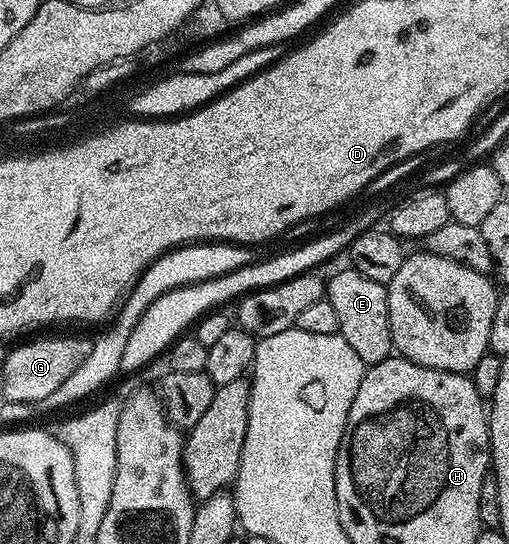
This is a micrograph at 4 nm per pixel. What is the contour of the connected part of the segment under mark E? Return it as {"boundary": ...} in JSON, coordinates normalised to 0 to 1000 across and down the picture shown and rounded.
{"boundary":[[[684,487],[678,489],[678,498],[660,498],[652,507],[642,507],[640,548],[648,553],[648,561],[656,561],[656,575],[664,583],[664,612],[680,627],[680,634],[688,634],[688,642],[695,642],[703,656],[711,656],[715,669],[741,667],[772,651],[774,640],[766,612],[766,553],[756,522],[727,517],[727,509],[711,509],[711,502],[703,502]]]}

